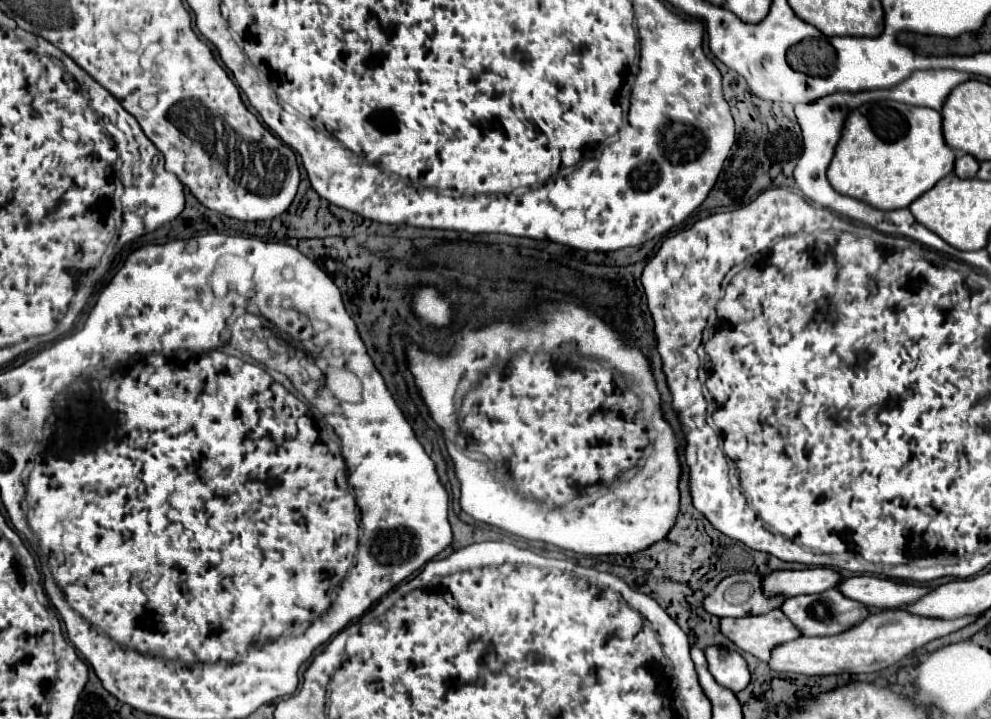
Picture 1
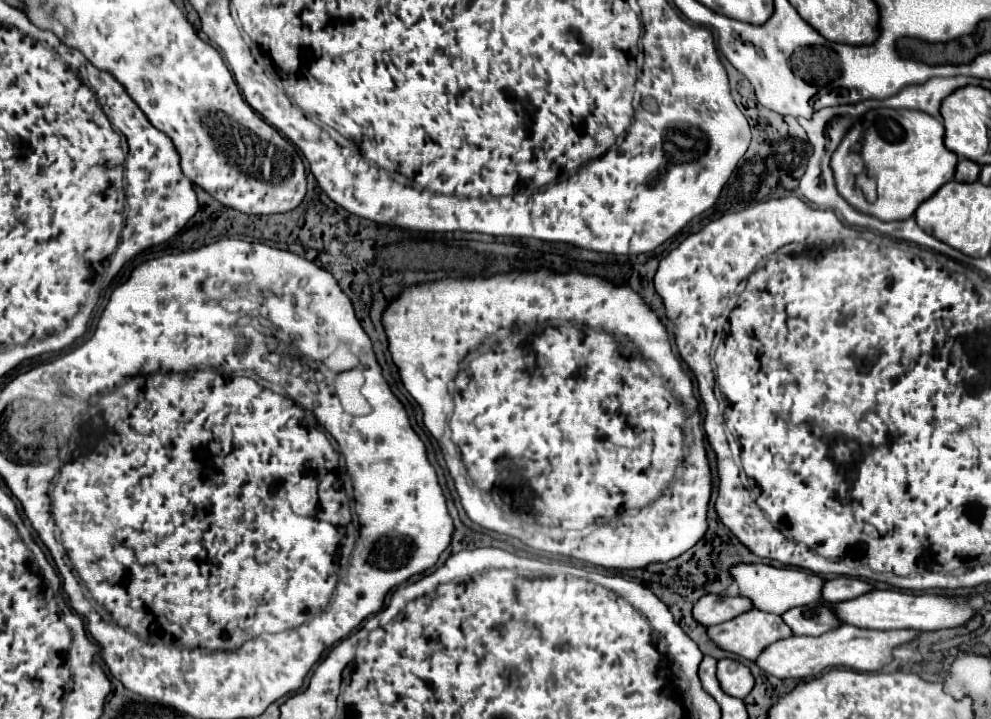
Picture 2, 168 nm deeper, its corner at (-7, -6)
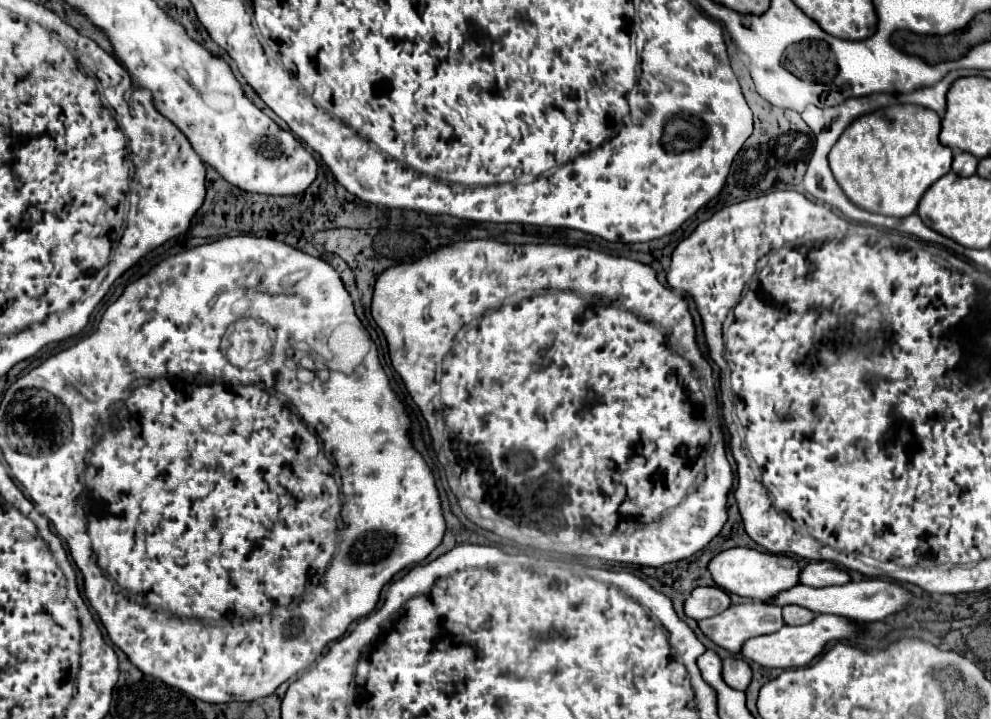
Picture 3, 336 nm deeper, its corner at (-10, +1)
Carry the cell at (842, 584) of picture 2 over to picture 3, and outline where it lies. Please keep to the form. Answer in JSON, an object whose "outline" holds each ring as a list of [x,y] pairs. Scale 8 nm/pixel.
{"outline":[[[809,562],[799,574],[799,582],[813,588],[823,588],[825,584],[845,584],[849,580],[849,574],[833,562]]]}

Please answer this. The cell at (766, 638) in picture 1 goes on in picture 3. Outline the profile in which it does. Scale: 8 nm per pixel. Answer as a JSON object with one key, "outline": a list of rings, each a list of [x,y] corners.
{"outline":[[[747,602],[747,604],[739,604],[739,606],[729,606],[725,612],[713,616],[713,618],[705,618],[701,622],[697,622],[701,632],[711,640],[715,642],[717,646],[737,654],[741,644],[749,638],[755,638],[755,636],[761,636],[761,634],[771,634],[771,632],[777,632],[785,622],[783,622],[783,616],[781,616],[781,608],[779,606],[771,606],[771,604],[765,604],[765,602]]]}

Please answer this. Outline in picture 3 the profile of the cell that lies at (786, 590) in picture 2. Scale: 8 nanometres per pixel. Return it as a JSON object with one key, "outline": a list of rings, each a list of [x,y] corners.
{"outline":[[[729,548],[715,554],[713,560],[707,564],[707,570],[711,572],[711,578],[715,580],[715,584],[725,592],[765,602],[771,596],[777,596],[777,592],[799,584],[797,576],[801,568],[791,556],[785,556],[785,554],[769,554],[753,548]]]}

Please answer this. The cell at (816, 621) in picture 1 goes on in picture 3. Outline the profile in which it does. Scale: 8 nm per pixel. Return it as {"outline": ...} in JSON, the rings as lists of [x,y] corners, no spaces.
{"outline":[[[793,604],[783,608],[783,620],[785,620],[785,624],[791,624],[791,626],[795,626],[795,624],[805,624],[805,622],[809,622],[809,620],[813,620],[813,618],[815,618],[815,614],[809,612],[807,608],[793,606]]]}

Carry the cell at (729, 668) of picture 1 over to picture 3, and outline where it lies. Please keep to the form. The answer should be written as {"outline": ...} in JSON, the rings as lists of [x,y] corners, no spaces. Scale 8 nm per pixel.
{"outline":[[[743,658],[723,660],[723,680],[733,690],[745,690],[751,682],[751,668]]]}

